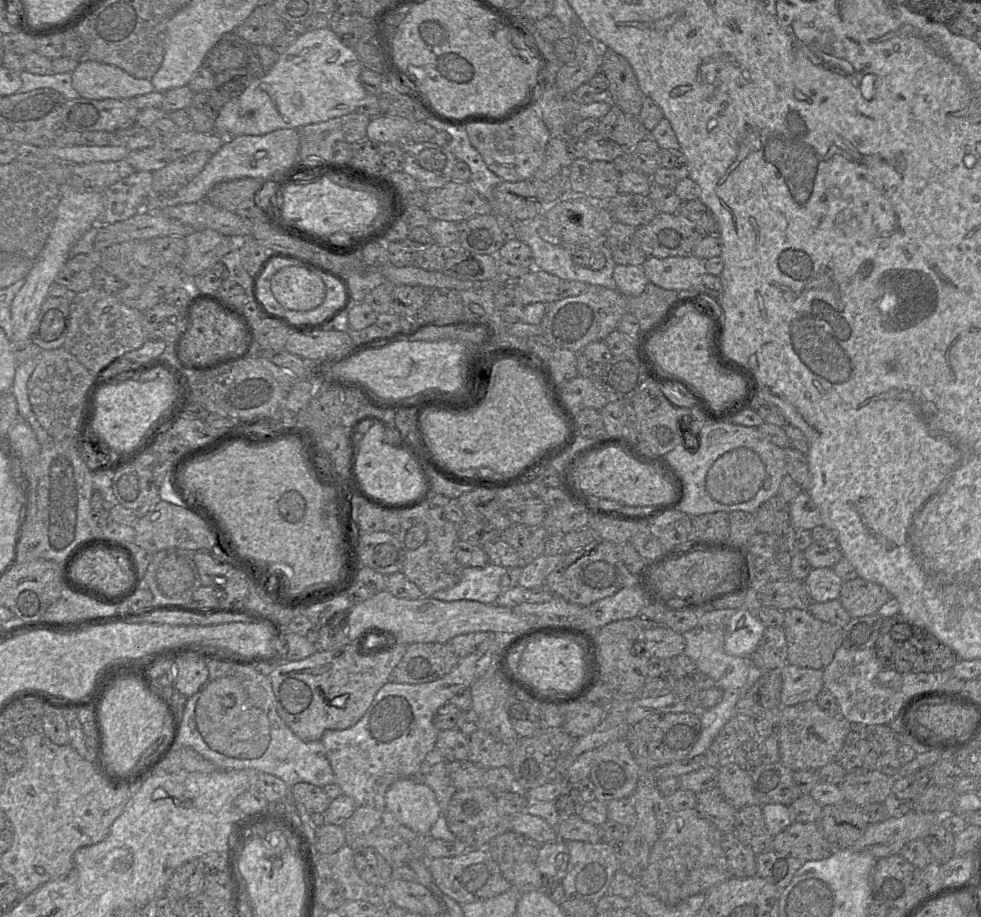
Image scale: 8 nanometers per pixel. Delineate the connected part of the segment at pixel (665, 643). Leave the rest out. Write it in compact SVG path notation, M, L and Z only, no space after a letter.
M666 626L643 629L643 647L648 657L671 660L685 649L683 634Z

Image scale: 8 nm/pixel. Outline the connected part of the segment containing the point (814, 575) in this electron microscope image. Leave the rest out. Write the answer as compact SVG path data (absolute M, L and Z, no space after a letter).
M812 568L804 583L814 602L826 602L838 599L843 581L833 568Z

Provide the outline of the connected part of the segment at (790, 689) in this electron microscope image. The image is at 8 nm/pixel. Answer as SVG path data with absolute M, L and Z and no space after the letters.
M785 663L781 667L782 690L780 707L815 701L824 690L823 670L797 667Z

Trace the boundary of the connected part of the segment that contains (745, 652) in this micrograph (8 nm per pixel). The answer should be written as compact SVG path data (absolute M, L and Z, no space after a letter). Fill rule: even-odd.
M739 608L731 616L724 648L732 655L750 657L757 648L766 626L747 608Z

